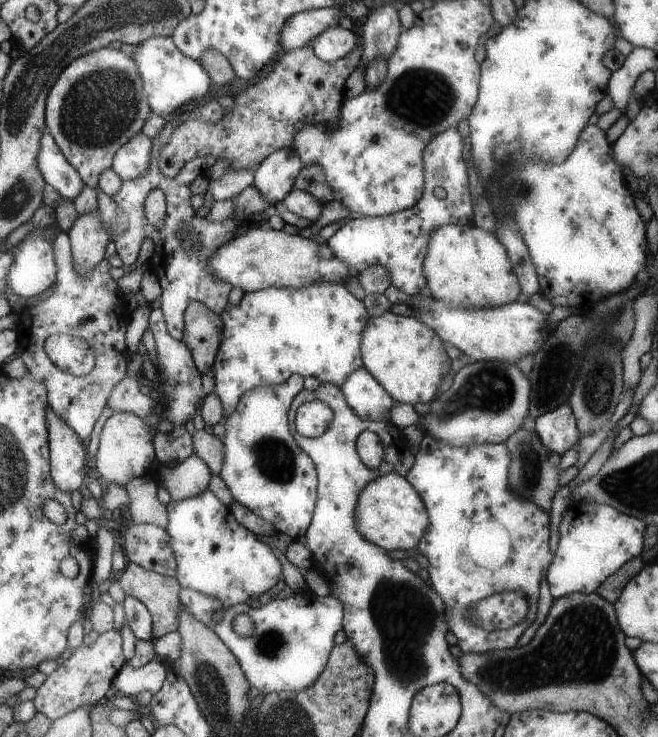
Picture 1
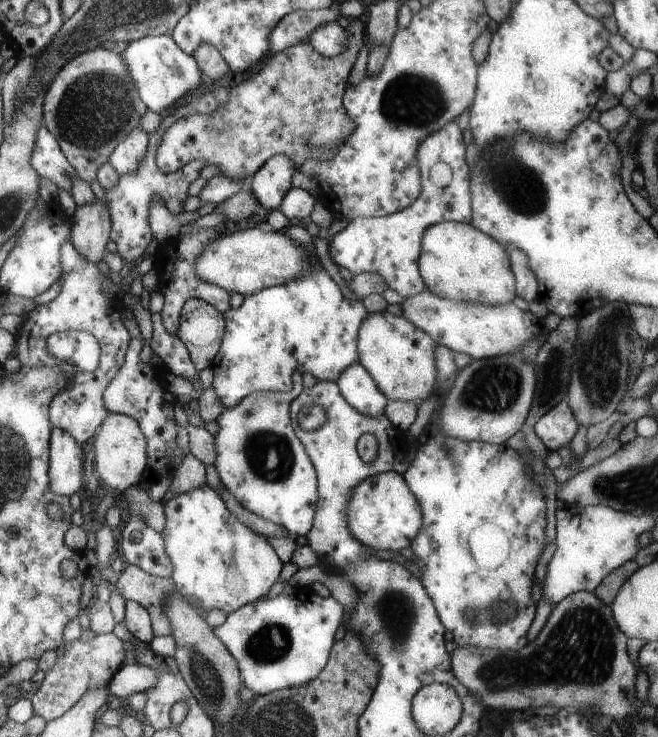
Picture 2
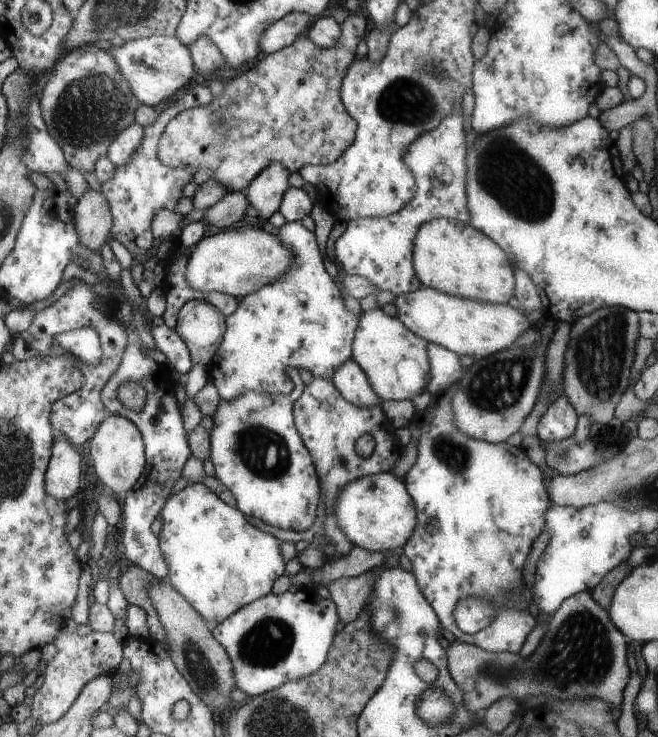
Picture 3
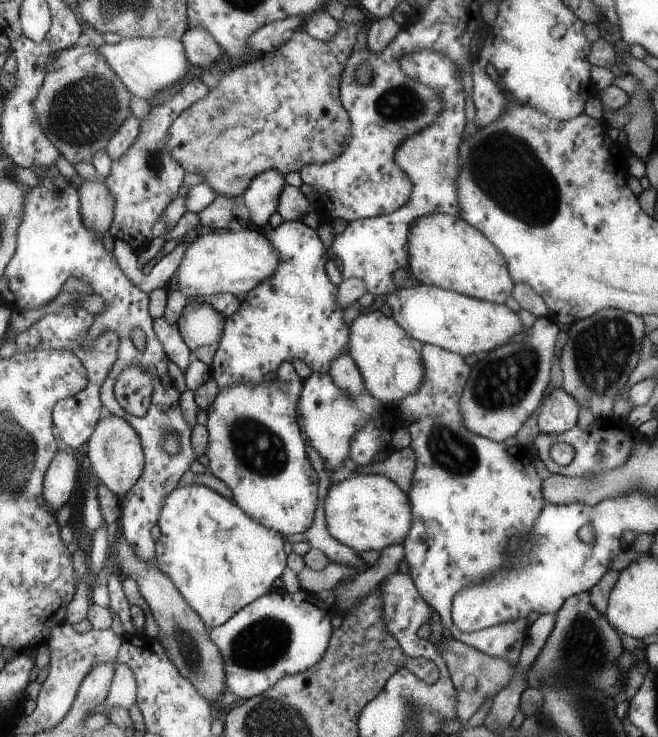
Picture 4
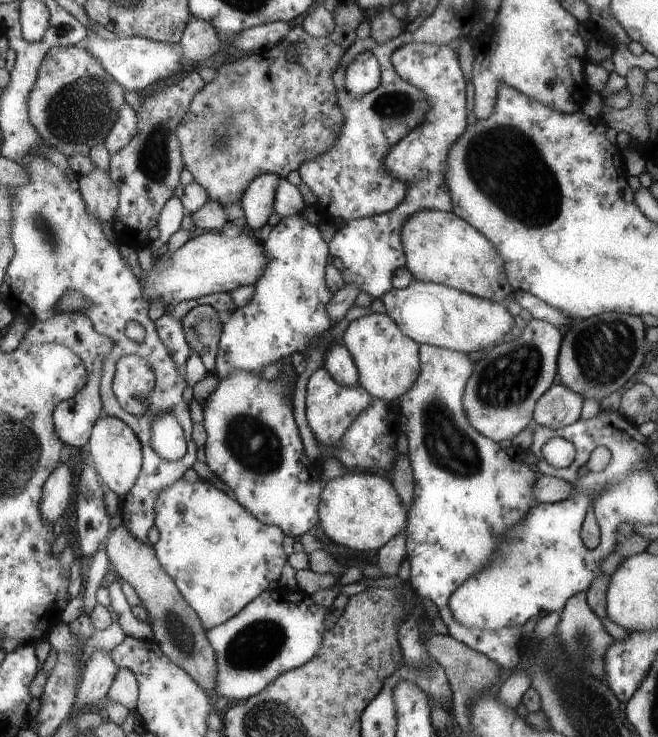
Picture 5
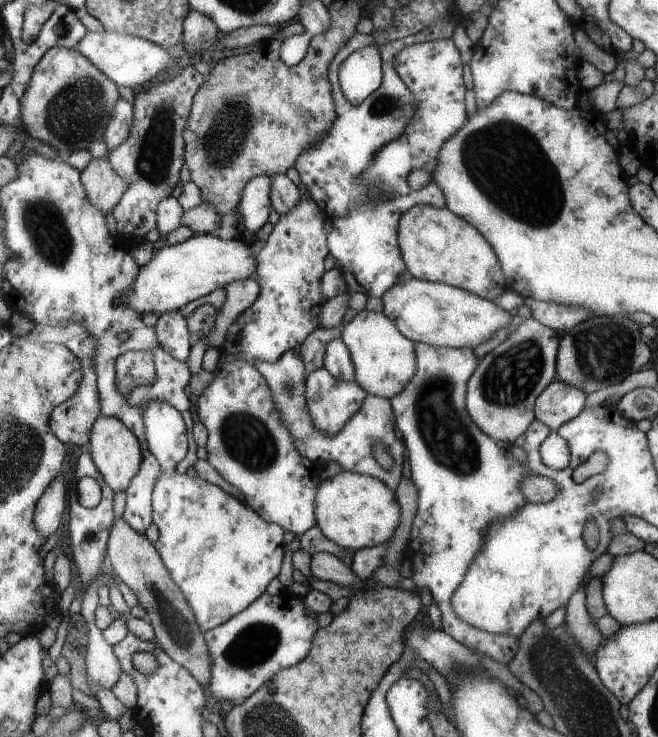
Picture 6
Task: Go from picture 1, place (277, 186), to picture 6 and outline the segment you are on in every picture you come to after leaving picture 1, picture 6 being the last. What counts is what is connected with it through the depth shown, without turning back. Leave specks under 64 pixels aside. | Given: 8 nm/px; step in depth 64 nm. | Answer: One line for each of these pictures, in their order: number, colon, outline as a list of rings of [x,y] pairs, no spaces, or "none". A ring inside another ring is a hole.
2: [[[273,156],[255,176],[249,190],[259,198],[263,208],[277,210],[283,206],[289,192],[295,188],[293,180],[299,166],[291,156]]]
3: [[[273,162],[251,182],[247,196],[251,200],[251,206],[259,210],[259,220],[269,222],[269,218],[281,210],[285,194],[291,188],[291,174],[293,172],[283,166],[283,162]]]
4: [[[267,170],[257,176],[253,186],[243,194],[245,206],[251,210],[251,222],[257,228],[265,228],[275,212],[281,206],[281,194],[287,186],[287,176],[281,170]]]
5: [[[261,174],[259,178],[253,180],[253,184],[249,186],[249,190],[245,192],[245,198],[241,200],[243,210],[245,210],[245,218],[247,224],[253,230],[261,230],[275,210],[275,202],[277,202],[277,190],[281,184],[281,176],[279,174]]]
6: [[[257,176],[249,186],[245,186],[245,194],[241,200],[241,218],[249,234],[257,234],[267,222],[273,208],[273,178]]]

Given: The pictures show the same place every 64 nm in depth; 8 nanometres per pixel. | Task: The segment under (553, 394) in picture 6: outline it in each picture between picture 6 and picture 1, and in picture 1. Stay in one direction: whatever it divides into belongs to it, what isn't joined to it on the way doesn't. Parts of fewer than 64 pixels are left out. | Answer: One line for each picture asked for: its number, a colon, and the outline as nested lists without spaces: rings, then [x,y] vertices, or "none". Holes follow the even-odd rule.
1: [[[561,404],[559,408],[539,416],[535,420],[535,434],[539,436],[543,446],[547,446],[547,450],[551,454],[555,452],[557,456],[563,456],[581,438],[573,410],[567,404]]]
2: [[[567,400],[553,406],[547,414],[543,414],[535,424],[535,434],[545,444],[547,452],[557,452],[563,446],[569,446],[571,438],[577,432],[577,418]]]
3: [[[559,396],[555,402],[549,404],[547,412],[539,418],[535,434],[543,444],[567,440],[573,436],[577,418],[579,418],[579,414],[573,408],[573,404],[569,402],[569,398]]]
4: [[[555,388],[545,398],[545,402],[541,402],[539,408],[541,408],[537,416],[539,432],[541,434],[565,434],[567,430],[573,430],[577,422],[577,412],[581,406],[563,388]]]
5: [[[553,384],[539,400],[537,410],[533,412],[533,420],[539,428],[561,430],[565,426],[573,426],[579,420],[583,396],[569,390],[567,386]]]

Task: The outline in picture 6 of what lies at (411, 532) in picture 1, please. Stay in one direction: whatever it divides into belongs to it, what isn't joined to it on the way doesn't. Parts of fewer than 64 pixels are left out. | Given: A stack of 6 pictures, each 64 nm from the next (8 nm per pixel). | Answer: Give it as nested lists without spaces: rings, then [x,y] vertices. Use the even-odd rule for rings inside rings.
[[[339,472],[323,482],[317,490],[317,526],[325,538],[341,550],[361,550],[381,546],[397,534],[401,526],[401,504],[395,490],[389,490],[381,480],[355,472]]]

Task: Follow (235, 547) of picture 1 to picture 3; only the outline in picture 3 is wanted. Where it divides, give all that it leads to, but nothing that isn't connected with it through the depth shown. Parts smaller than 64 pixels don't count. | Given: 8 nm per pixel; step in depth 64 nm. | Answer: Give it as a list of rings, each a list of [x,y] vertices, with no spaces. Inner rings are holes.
[[[189,484],[185,490],[173,494],[173,496],[169,498],[169,502],[165,504],[165,510],[161,512],[161,518],[163,518],[163,522],[165,522],[165,528],[163,528],[163,534],[161,534],[159,538],[161,538],[161,548],[163,548],[163,554],[165,554],[165,560],[167,560],[169,566],[171,566],[171,568],[169,568],[169,570],[171,570],[169,584],[171,584],[173,588],[177,588],[181,594],[185,594],[185,598],[187,598],[209,622],[215,620],[217,626],[219,626],[221,622],[225,622],[227,618],[231,618],[233,614],[237,614],[241,608],[245,608],[245,606],[257,602],[259,598],[269,596],[271,590],[273,590],[273,584],[277,582],[277,578],[281,578],[281,576],[287,572],[287,562],[283,560],[283,554],[281,554],[281,540],[279,540],[277,536],[273,536],[273,534],[269,534],[269,532],[265,532],[265,530],[253,526],[245,516],[247,516],[247,514],[245,514],[239,506],[237,506],[237,508],[235,508],[235,506],[229,506],[229,504],[227,504],[223,498],[219,498],[207,484]]]

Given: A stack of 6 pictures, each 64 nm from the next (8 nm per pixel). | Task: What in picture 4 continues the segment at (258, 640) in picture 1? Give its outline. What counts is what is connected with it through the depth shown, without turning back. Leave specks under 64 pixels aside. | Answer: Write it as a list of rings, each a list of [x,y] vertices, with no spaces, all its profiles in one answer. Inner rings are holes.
[[[299,588],[297,594],[291,594],[287,590],[285,592],[273,590],[263,598],[259,598],[257,602],[249,604],[245,610],[239,610],[227,624],[211,630],[211,638],[217,642],[217,646],[221,646],[221,654],[225,656],[227,664],[225,670],[229,684],[227,690],[239,698],[251,700],[265,694],[287,676],[297,676],[307,670],[313,670],[325,658],[325,650],[329,648],[329,638],[333,634],[331,618],[335,616],[337,616],[335,606],[325,604],[323,600],[319,600],[315,592],[303,588]]]

